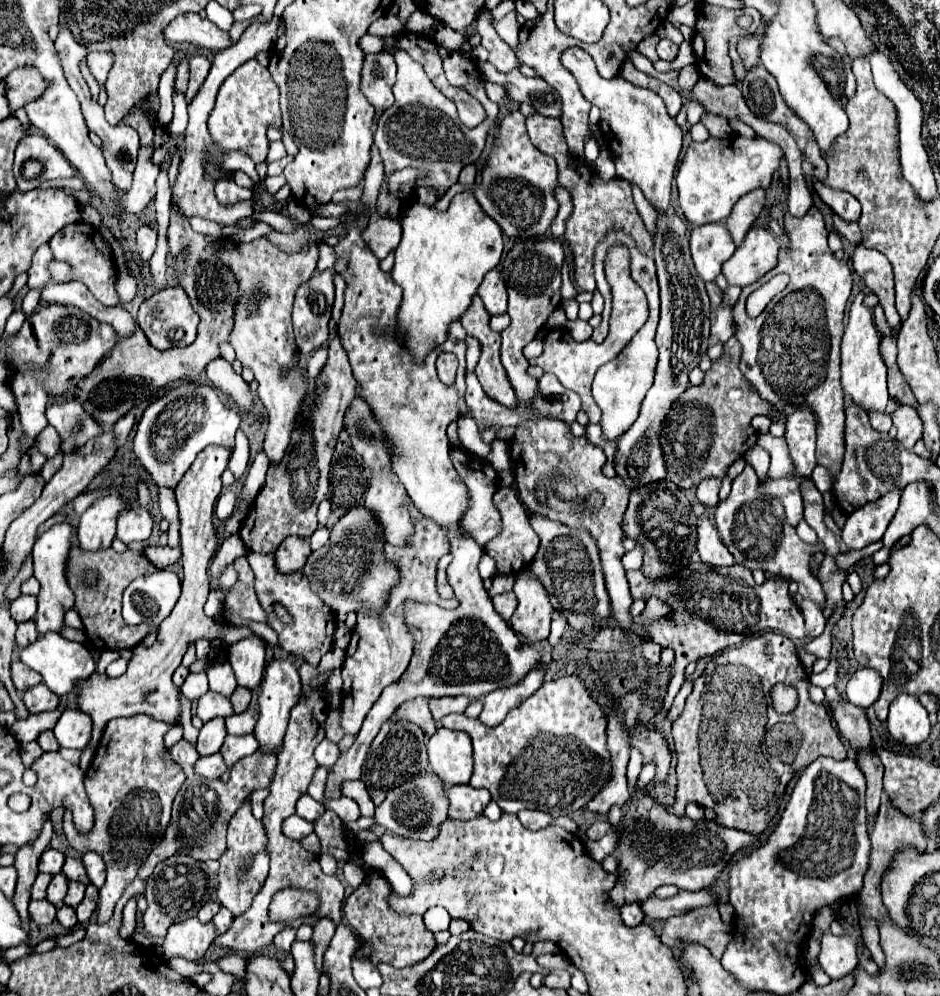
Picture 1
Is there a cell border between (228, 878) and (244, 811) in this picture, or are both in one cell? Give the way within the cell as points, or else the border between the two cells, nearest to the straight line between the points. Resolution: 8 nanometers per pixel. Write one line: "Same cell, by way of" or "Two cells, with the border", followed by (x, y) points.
Same cell, by way of (238, 846)

